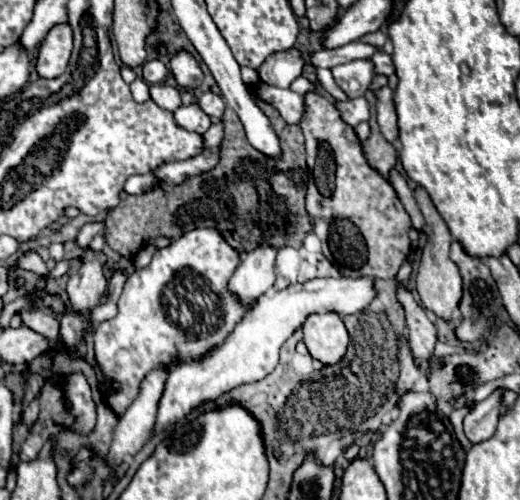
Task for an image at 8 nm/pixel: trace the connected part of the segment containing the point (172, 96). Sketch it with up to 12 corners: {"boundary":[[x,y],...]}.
{"boundary":[[150,84],[150,98],[166,110],[180,106],[180,92],[166,84]]}

